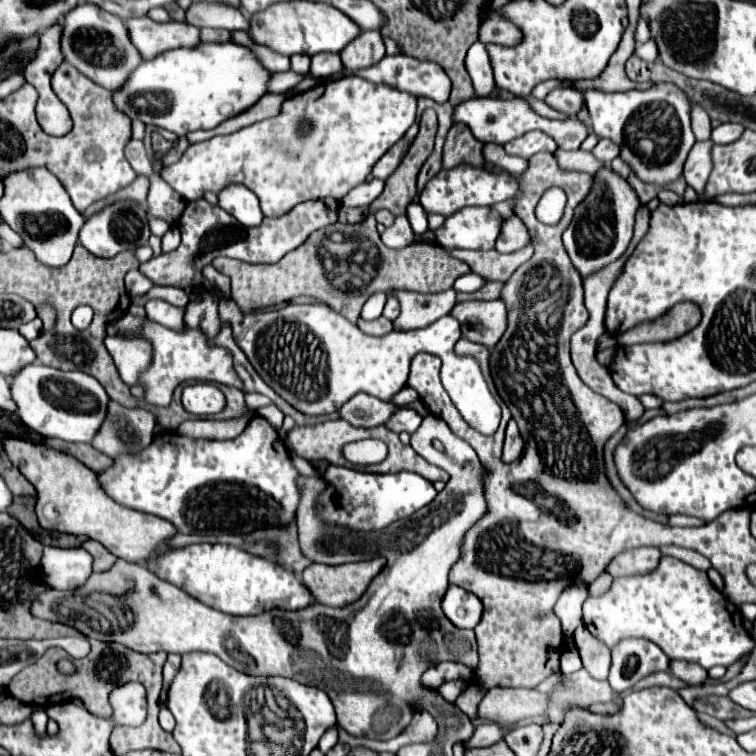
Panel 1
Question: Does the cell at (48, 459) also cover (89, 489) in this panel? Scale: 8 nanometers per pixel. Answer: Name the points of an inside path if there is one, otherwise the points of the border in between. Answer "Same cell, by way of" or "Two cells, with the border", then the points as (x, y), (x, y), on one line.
Same cell, by way of (70, 470)

